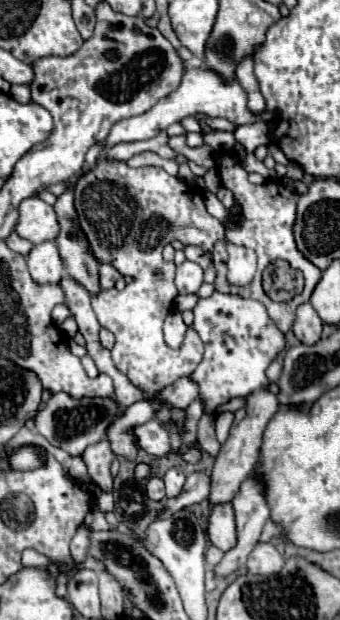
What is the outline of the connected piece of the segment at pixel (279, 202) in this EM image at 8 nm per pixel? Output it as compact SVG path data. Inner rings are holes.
M218 154L216 158L218 162L218 174L220 174L220 180L222 180L222 186L230 188L234 192L234 198L236 202L242 206L242 222L240 226L236 228L236 232L226 232L226 240L232 242L232 244L240 244L240 246L246 246L246 248L252 248L258 256L258 272L254 276L254 280L248 284L248 286L232 286L226 278L226 244L224 242L218 242L212 250L212 264L218 272L216 276L216 290L218 292L226 292L226 294L238 294L238 296L244 296L244 298L252 298L252 300L260 300L266 308L268 308L268 314L270 318L274 318L278 322L278 328L282 332L288 332L294 318L296 318L296 308L304 302L310 300L312 296L312 290L316 288L316 284L320 282L320 276L322 272L316 268L316 266L310 266L310 262L306 262L306 258L302 258L302 254L298 254L298 248L294 246L294 236L292 236L292 224L294 224L294 214L296 214L296 192L292 192L290 188L278 184L278 182L266 182L262 186L256 186L248 180L248 172L244 170L244 166L238 162L238 158L234 154ZM274 260L286 260L290 262L292 268L300 270L304 274L304 290L302 294L298 294L292 302L288 304L282 304L282 302L272 302L266 292L262 290L262 284L260 284L260 276L264 272L264 268L274 262Z

